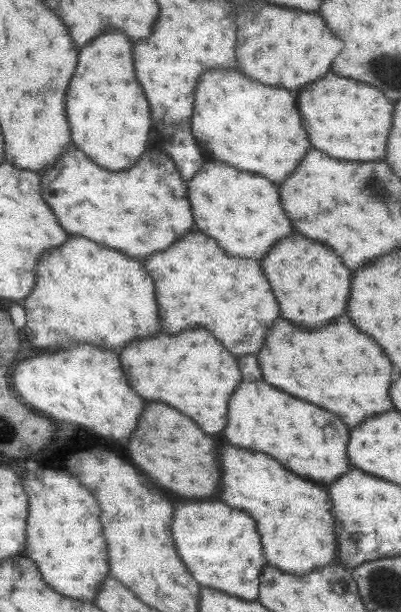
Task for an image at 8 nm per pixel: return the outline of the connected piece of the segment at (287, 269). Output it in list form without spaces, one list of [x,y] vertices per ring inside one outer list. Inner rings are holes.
[[[297,232],[281,238],[269,256],[261,260],[265,266],[265,274],[269,274],[269,284],[277,294],[277,302],[281,302],[281,316],[291,318],[297,326],[325,326],[329,320],[343,314],[347,306],[347,292],[351,284],[351,272],[343,266],[343,259],[331,248],[307,240]]]

